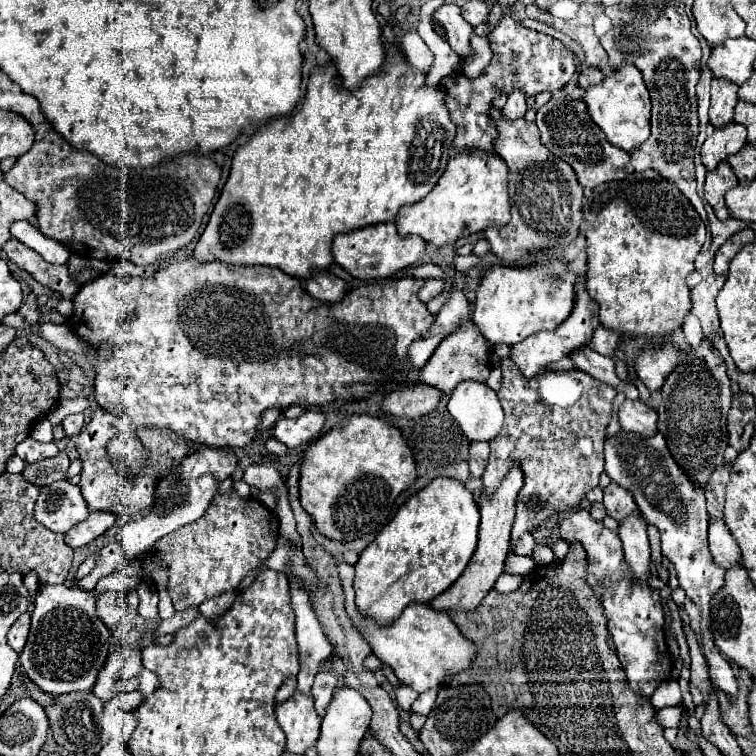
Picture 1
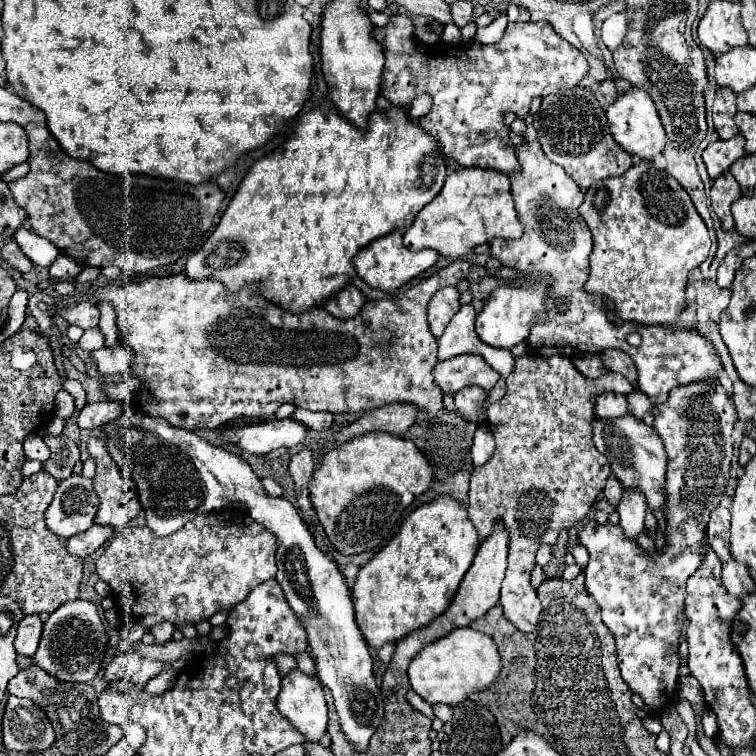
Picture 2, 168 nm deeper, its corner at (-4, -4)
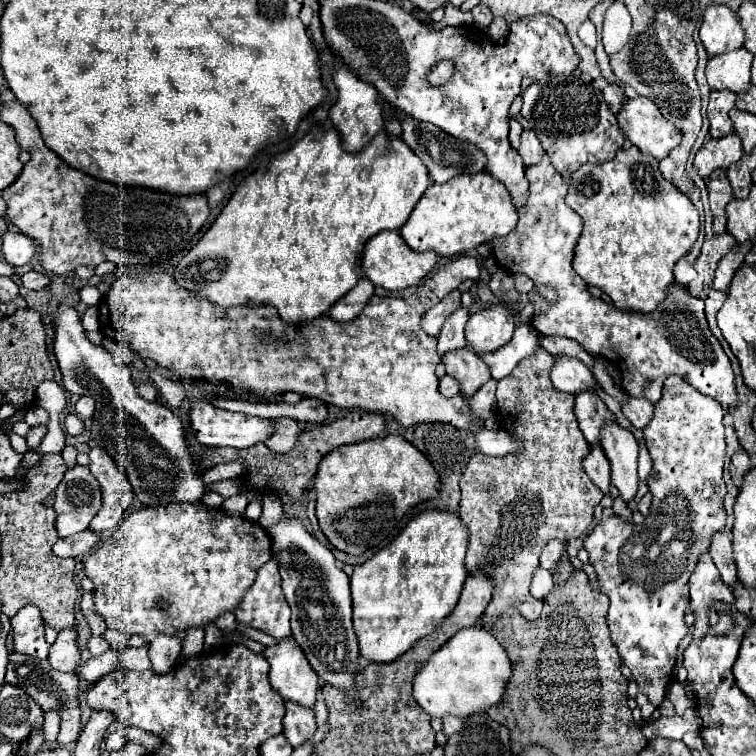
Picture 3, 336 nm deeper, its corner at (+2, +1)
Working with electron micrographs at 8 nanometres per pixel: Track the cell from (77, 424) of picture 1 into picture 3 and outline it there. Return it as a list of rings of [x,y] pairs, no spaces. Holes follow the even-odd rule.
[[[81,396],[79,402],[75,404],[75,412],[77,412],[77,416],[79,416],[81,420],[89,420],[89,418],[93,416],[93,412],[95,412],[95,402],[93,402],[93,398]]]

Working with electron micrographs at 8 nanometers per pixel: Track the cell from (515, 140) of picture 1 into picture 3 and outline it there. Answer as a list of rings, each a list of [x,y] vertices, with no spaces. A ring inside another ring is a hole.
[[[543,154],[539,164],[529,166],[525,170],[525,178],[529,180],[529,198],[527,198],[525,206],[519,210],[519,224],[507,236],[493,238],[491,250],[497,258],[497,262],[501,266],[507,266],[509,272],[529,276],[535,282],[535,286],[551,284],[557,288],[559,302],[555,306],[547,304],[535,290],[527,294],[527,298],[533,302],[533,308],[535,308],[531,326],[541,336],[565,336],[565,338],[577,340],[585,348],[585,352],[589,352],[591,356],[603,356],[609,362],[616,364],[623,376],[621,386],[625,388],[625,392],[629,396],[643,396],[655,404],[661,398],[661,388],[663,388],[665,378],[671,374],[677,374],[677,376],[685,378],[701,394],[711,396],[717,402],[721,402],[725,408],[733,406],[733,402],[737,400],[735,382],[733,382],[735,380],[733,368],[731,368],[731,362],[725,356],[719,340],[711,334],[711,330],[707,326],[707,320],[703,314],[703,300],[689,296],[679,284],[673,284],[673,286],[669,286],[669,294],[667,294],[665,302],[661,302],[661,306],[657,306],[657,310],[653,314],[637,314],[637,312],[617,310],[615,306],[603,302],[601,298],[591,296],[585,282],[581,282],[581,278],[577,278],[577,274],[573,272],[573,266],[571,266],[575,246],[577,246],[579,236],[583,232],[583,220],[565,204],[567,184],[563,182],[561,174],[557,174],[557,170],[553,170],[547,154]]]

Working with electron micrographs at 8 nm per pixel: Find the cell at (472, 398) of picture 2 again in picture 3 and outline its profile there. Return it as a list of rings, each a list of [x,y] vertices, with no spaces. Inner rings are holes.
[[[443,376],[439,380],[439,392],[447,398],[453,398],[453,396],[459,396],[461,394],[461,388],[459,388],[459,382],[455,378],[449,378],[449,376]]]

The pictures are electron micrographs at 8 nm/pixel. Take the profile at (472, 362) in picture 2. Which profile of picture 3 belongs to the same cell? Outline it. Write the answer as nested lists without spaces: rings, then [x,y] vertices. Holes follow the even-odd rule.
[[[451,350],[443,356],[443,366],[449,376],[459,380],[461,394],[475,394],[489,378],[489,366],[473,354],[473,350]]]

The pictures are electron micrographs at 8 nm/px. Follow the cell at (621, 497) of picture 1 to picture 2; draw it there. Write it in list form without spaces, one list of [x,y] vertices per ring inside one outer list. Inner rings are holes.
[[[609,475],[607,483],[605,483],[605,487],[603,487],[603,495],[605,495],[605,499],[607,499],[613,507],[617,507],[619,499],[621,499],[621,493],[623,493],[623,485],[615,479],[615,475]]]

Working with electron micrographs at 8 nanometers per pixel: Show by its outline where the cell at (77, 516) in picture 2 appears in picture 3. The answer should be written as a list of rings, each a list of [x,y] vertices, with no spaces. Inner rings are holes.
[[[73,466],[65,472],[61,484],[53,492],[53,510],[57,514],[55,528],[61,538],[89,528],[91,518],[101,508],[101,488],[87,466]]]

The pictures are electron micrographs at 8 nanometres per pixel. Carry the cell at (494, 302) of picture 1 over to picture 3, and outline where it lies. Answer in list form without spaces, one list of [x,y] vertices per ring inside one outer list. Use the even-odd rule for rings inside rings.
[[[493,304],[475,312],[467,326],[465,336],[477,354],[493,352],[511,342],[515,332],[513,310],[507,304]]]

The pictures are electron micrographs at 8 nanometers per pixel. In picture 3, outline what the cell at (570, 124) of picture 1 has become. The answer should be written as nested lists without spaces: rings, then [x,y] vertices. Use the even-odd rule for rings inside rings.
[[[575,74],[553,76],[545,82],[531,84],[523,92],[521,116],[531,124],[543,150],[549,154],[551,164],[563,178],[571,178],[571,174],[577,172],[589,156],[595,156],[599,162],[609,162],[625,142],[615,114],[605,106],[601,90]]]

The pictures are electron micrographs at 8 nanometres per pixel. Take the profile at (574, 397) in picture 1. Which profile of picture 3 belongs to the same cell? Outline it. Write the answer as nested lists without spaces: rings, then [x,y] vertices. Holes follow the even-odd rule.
[[[539,348],[533,356],[521,360],[513,374],[505,376],[497,384],[497,418],[501,428],[517,438],[521,450],[511,452],[503,458],[491,456],[473,456],[467,464],[467,470],[461,476],[461,504],[459,518],[469,528],[469,550],[465,564],[469,570],[483,570],[495,580],[493,600],[489,602],[483,622],[485,628],[493,624],[507,608],[517,608],[525,614],[527,620],[537,620],[541,614],[543,602],[529,594],[529,582],[535,568],[539,566],[539,554],[549,540],[569,540],[581,536],[593,522],[593,508],[601,502],[601,490],[589,480],[583,470],[583,458],[591,452],[589,442],[579,430],[573,404],[575,396],[559,392],[553,388],[549,372],[555,364],[555,358]]]

